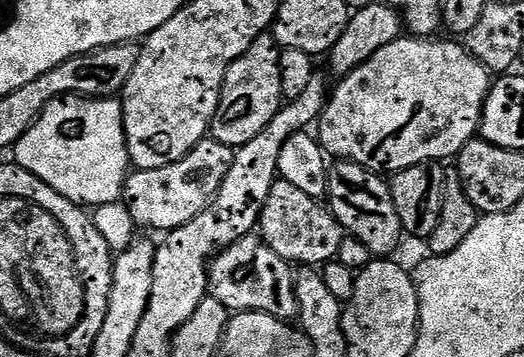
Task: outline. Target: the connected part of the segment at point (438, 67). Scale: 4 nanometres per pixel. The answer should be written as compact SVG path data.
M400 38L389 42L389 46L377 50L377 54L373 54L373 58L366 60L360 68L353 70L348 76L342 77L342 79L336 83L339 84L336 88L334 85L327 104L324 106L323 112L317 121L317 129L319 128L319 132L317 131L317 139L328 157L334 158L335 160L351 160L354 164L359 164L362 168L367 168L371 172L394 174L405 170L409 166L444 162L443 160L449 159L450 156L451 159L458 157L463 147L471 140L476 139L479 131L479 123L483 117L483 107L485 106L487 91L491 89L493 83L492 73L488 72L485 66L481 66L481 62L477 62L477 58L473 58L473 54L469 54L462 43L456 42L451 38L446 38L447 40L439 39L440 38Z

